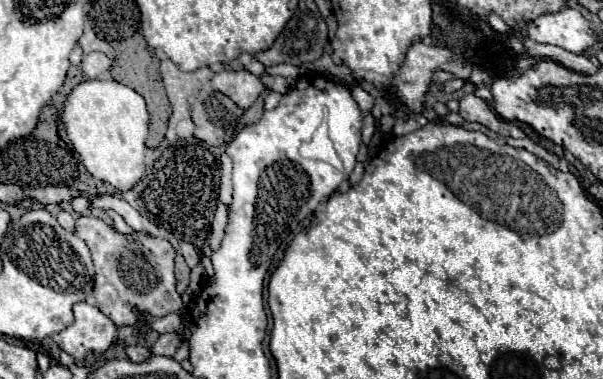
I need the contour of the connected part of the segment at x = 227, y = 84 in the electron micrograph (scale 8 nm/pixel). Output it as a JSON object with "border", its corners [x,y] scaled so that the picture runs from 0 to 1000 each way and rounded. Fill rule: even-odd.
{"border":[[[363,185],[353,206],[350,206],[350,227],[360,243],[370,243],[373,253],[380,253],[396,285],[413,285],[430,243],[436,237],[433,211],[416,195],[416,190],[376,190],[376,185]]]}

